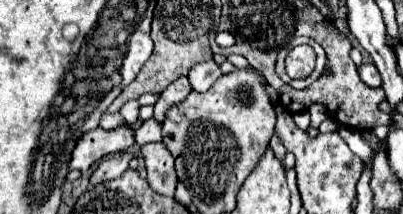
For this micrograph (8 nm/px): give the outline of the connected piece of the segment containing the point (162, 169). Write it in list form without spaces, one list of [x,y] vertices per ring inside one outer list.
[[[163,142],[145,144],[141,148],[141,154],[147,166],[147,182],[151,184],[151,188],[159,194],[173,196],[177,186],[177,174],[173,168],[173,156],[167,146]]]

